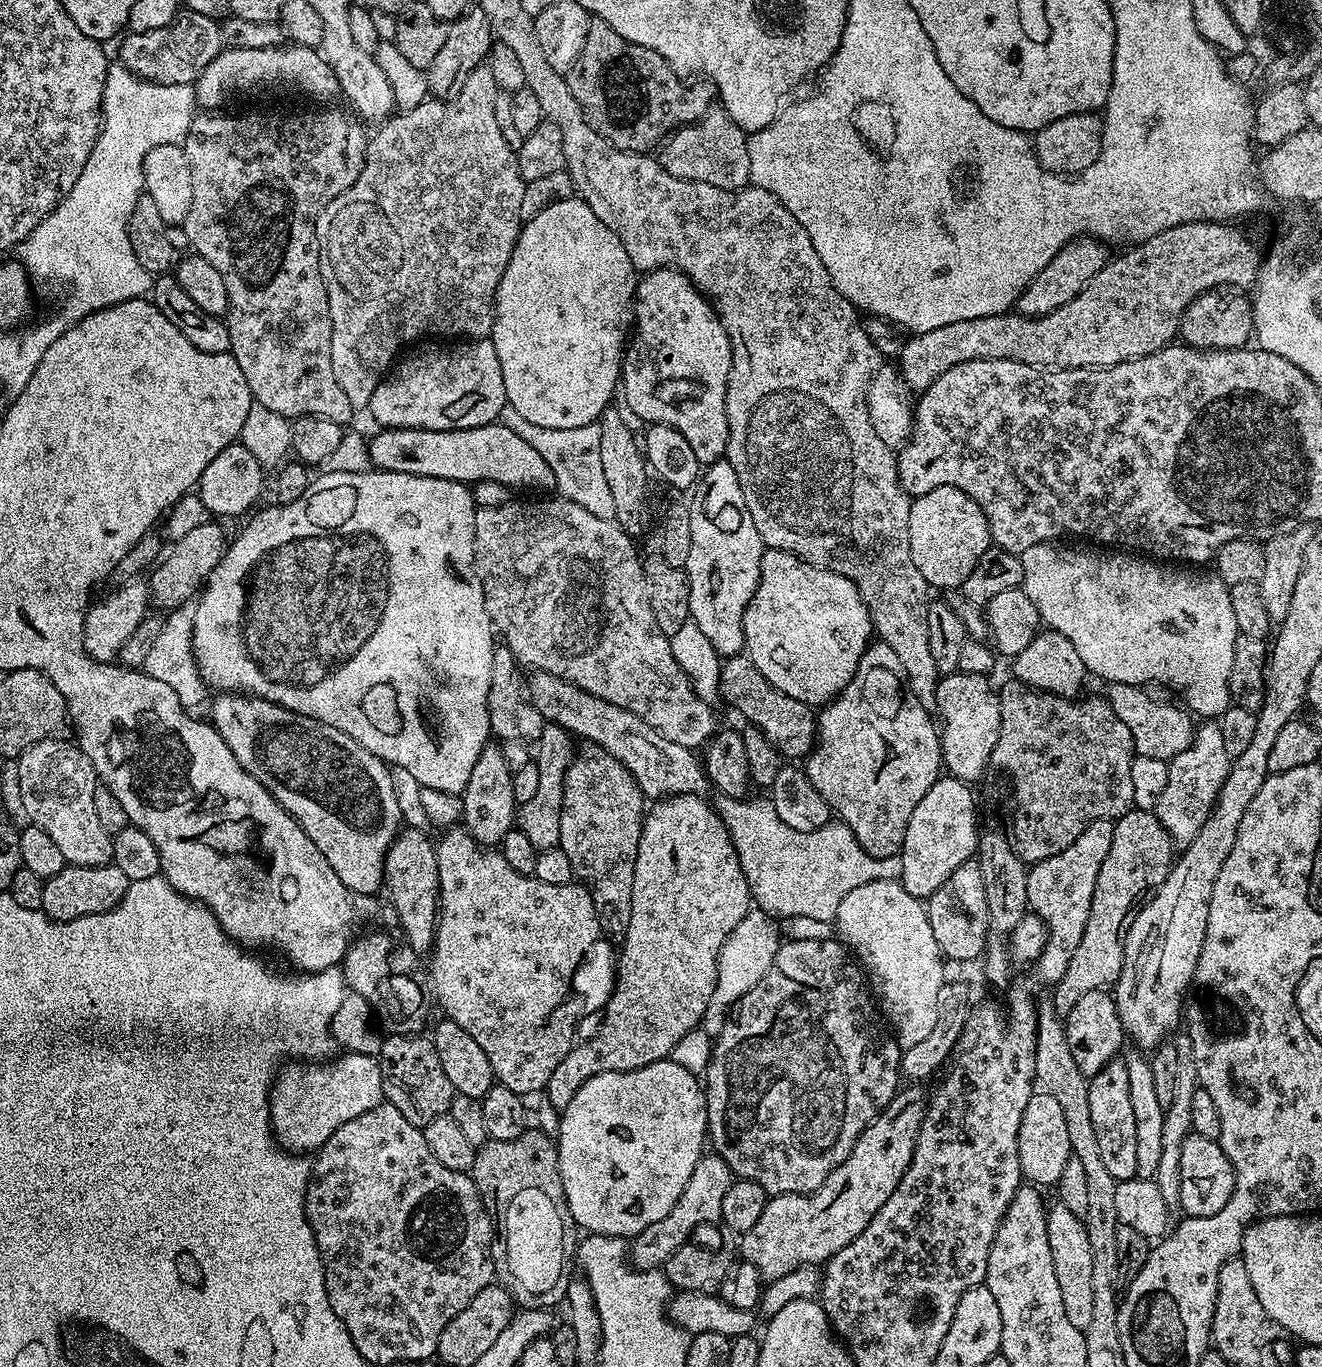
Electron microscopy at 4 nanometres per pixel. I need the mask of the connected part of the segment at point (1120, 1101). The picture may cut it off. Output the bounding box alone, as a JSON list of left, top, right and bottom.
[1088,1059,1138,1182]

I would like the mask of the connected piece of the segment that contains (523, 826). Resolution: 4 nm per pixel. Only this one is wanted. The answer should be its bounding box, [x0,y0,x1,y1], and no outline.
[518,723,574,850]

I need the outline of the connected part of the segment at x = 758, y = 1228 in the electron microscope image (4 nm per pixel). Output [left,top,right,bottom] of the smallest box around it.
[739,1087,928,1281]

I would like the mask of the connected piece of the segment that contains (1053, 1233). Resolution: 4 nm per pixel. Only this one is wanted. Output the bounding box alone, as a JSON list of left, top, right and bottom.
[1046,1202,1094,1330]

